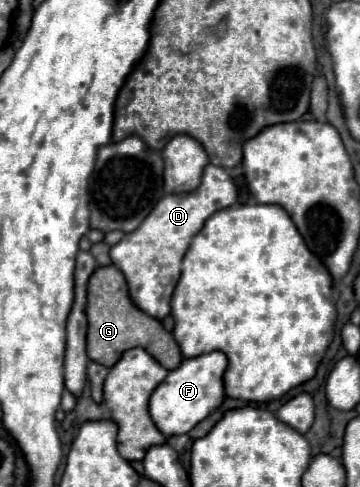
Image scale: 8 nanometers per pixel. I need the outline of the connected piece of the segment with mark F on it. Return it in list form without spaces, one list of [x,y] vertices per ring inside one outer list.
[[[212,351],[200,357],[184,359],[178,369],[172,369],[168,373],[168,377],[156,387],[156,391],[150,397],[150,417],[154,419],[162,435],[172,437],[188,433],[222,405],[226,397],[224,393],[226,367],[228,367],[228,357],[224,357],[224,353],[220,351]]]

